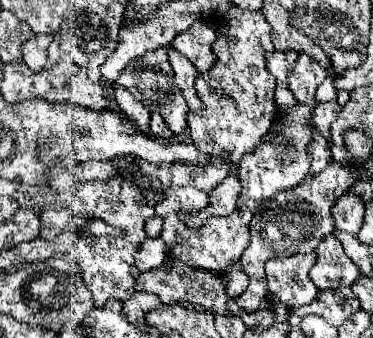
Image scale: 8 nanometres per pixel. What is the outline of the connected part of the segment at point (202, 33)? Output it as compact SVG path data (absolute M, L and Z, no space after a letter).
M195 21L185 33L179 33L171 45L173 49L181 51L193 65L197 71L207 71L213 67L215 59L211 53L211 43L215 41L217 33L215 29L205 23L205 21Z

